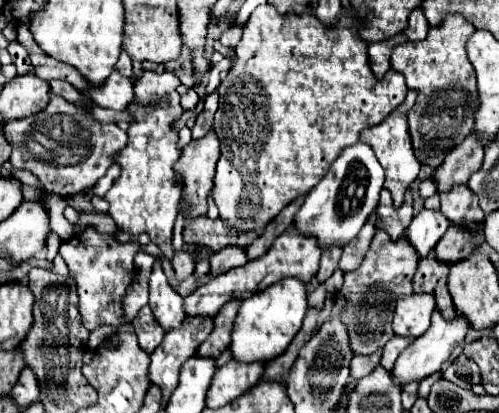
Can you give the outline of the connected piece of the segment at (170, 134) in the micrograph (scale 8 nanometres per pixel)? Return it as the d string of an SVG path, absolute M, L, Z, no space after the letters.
M143 71L139 79L133 79L135 97L131 105L127 105L127 113L133 117L127 129L129 141L125 149L113 155L115 163L121 167L121 175L105 195L111 205L109 215L113 221L129 235L149 233L151 241L167 259L173 259L173 225L183 195L183 181L175 171L175 163L181 159L181 149L177 147L179 135L173 131L175 121L183 115L179 103L181 95L177 93L179 85L181 81L171 71Z

